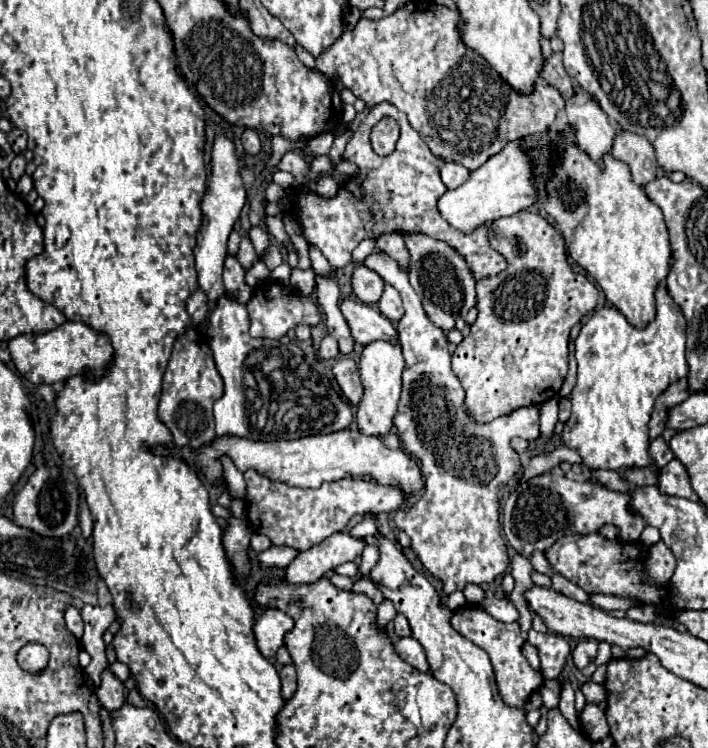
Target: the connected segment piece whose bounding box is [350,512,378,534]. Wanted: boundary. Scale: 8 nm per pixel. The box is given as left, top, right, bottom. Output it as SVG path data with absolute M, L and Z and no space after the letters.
M368 512L360 524L356 524L350 532L358 532L358 534L378 534L378 528L376 528L376 522L374 522L374 514Z

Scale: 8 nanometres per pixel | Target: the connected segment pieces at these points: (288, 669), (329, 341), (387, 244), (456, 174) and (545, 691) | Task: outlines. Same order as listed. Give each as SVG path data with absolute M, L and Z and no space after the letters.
M284 666L282 672L280 672L280 678L282 678L282 696L284 700L290 700L292 694L296 692L296 670L294 666Z
M326 336L320 344L320 350L318 350L320 358L324 360L330 360L330 358L336 358L338 356L338 344L336 344L336 338L334 336Z
M388 232L388 236L378 236L376 238L378 248L386 254L390 254L402 268L408 268L408 250L404 246L402 234L400 232Z
M442 162L442 166L440 166L440 176L442 176L442 182L446 184L446 188L452 190L452 188L462 186L462 184L468 180L470 172L468 172L464 166L460 166L460 164Z
M546 680L540 688L540 694L542 694L542 700L544 700L544 706L548 710L556 708L558 706L558 696L560 696L560 686L556 680Z

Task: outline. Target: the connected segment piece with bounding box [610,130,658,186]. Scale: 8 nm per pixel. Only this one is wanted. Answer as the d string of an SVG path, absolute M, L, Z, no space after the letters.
M626 130L616 134L610 154L616 160L622 160L630 166L632 178L638 186L644 186L656 178L658 164L656 164L654 148L652 144L648 144L648 140L644 140L644 136Z

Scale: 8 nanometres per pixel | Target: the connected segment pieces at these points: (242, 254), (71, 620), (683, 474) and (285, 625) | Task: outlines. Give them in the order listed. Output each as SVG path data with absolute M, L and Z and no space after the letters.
M244 236L242 242L240 242L240 250L238 250L238 262L242 264L244 270L248 270L248 268L250 268L252 264L256 264L258 260L260 260L260 256L256 254L256 250L254 250L250 238Z
M68 606L64 618L66 618L66 626L68 626L68 630L80 640L80 638L82 638L82 632L84 632L84 624L82 624L80 610L74 608L74 606Z
M672 460L660 470L658 476L658 490L666 496L678 496L678 498L690 498L692 486L688 480L688 472L678 460Z
M268 608L254 626L254 634L256 634L256 642L260 652L266 658L274 658L278 648L284 646L284 638L286 634L294 628L294 620L278 610L278 608Z

